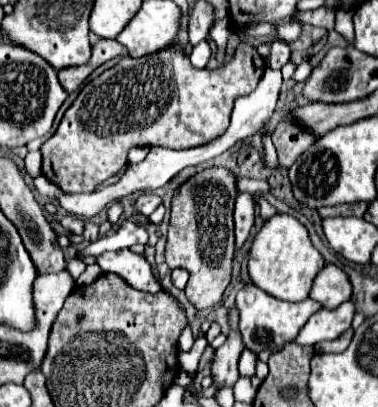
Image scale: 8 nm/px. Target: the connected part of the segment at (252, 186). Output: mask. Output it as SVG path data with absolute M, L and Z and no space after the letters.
M237 179L237 191L239 193L251 193L251 195L261 195L269 191L269 185L259 179Z

